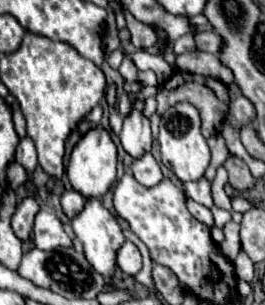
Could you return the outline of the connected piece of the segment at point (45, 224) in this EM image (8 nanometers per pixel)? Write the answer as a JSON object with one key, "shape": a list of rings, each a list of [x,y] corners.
{"shape":[[[42,208],[36,216],[32,240],[34,240],[34,246],[40,250],[54,250],[58,246],[72,246],[72,240],[64,232],[62,222],[48,208]]]}

